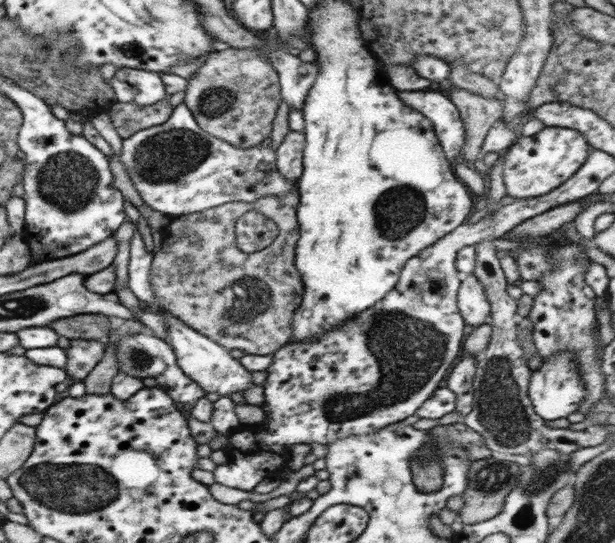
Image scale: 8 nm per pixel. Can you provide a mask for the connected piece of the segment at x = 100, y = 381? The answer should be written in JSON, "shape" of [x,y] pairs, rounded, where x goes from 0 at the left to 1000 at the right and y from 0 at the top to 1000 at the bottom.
{"shape":[[[207,587],[200,597],[179,610],[172,622],[172,645],[154,672],[154,678],[132,702],[145,726],[174,726],[179,722],[184,694],[192,687],[192,634],[190,628],[205,615],[239,613],[246,608],[237,599]]]}

